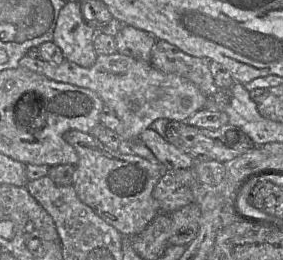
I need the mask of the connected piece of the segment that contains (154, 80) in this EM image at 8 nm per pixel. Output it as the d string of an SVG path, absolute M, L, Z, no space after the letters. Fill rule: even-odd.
M118 52L110 55L97 55L95 63L84 68L73 62L64 60L61 64L49 63L42 59L31 60L23 57L19 67L62 83L83 87L95 92L112 109L123 125L123 148L126 142L139 139L140 134L148 129L157 119L166 118L171 121L185 121L195 112L206 107L205 96L195 84L172 73L164 73L144 62ZM189 98L190 106L182 105L182 99Z

